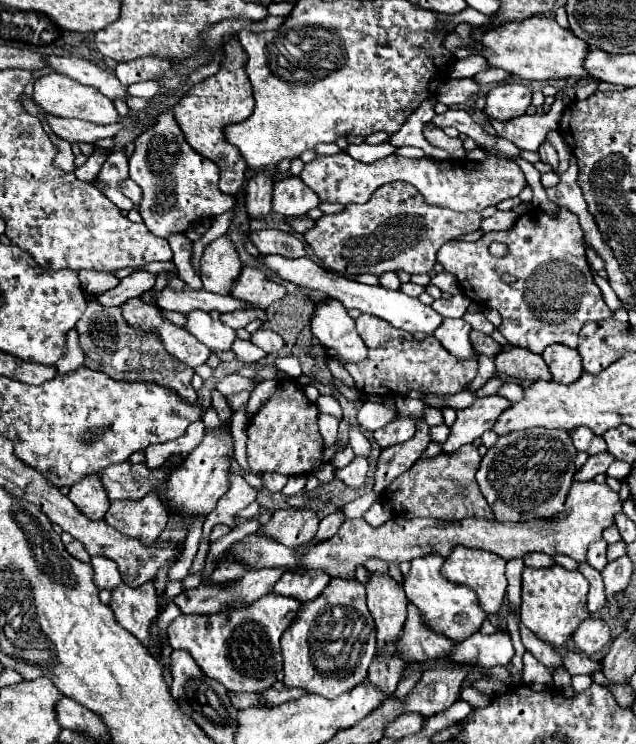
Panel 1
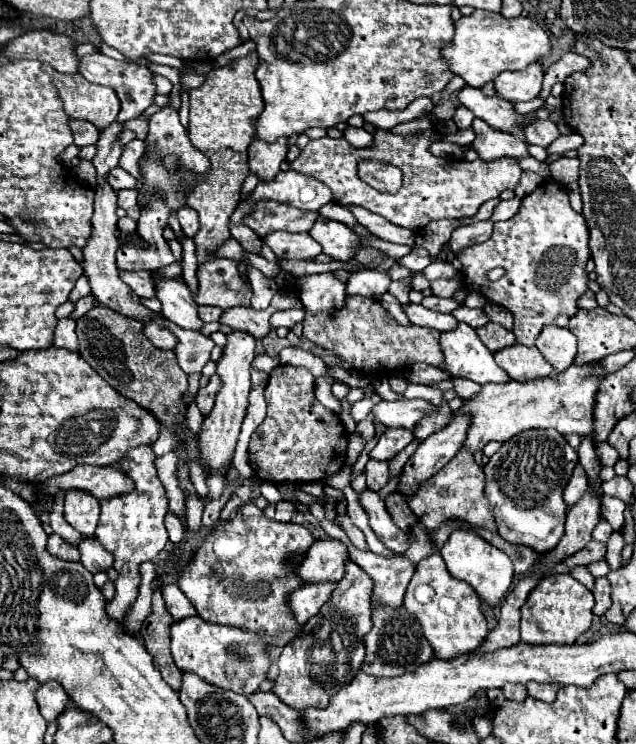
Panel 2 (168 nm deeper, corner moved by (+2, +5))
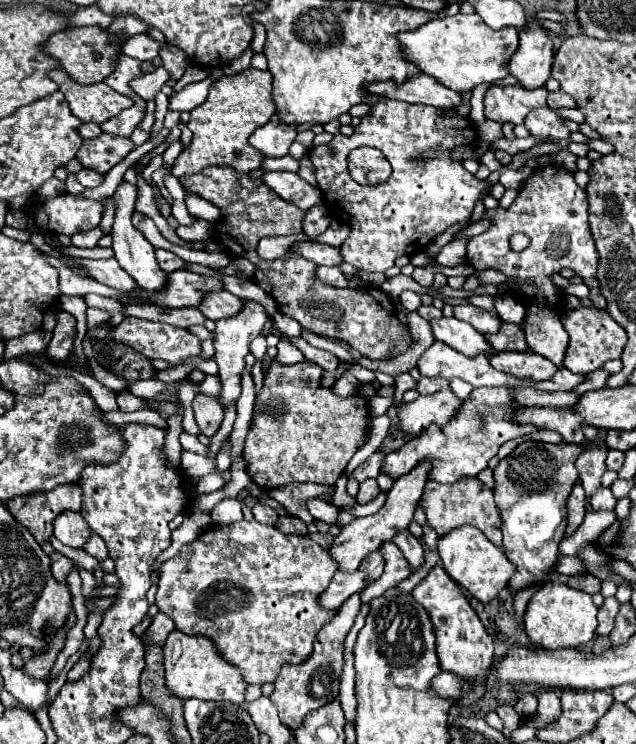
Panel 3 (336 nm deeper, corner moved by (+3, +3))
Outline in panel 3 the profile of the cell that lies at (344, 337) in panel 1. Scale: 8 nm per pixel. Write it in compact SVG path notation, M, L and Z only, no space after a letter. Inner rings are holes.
M318 266L316 270L316 278L328 286L338 286L338 288L346 288L348 280L346 276L340 272L338 266Z

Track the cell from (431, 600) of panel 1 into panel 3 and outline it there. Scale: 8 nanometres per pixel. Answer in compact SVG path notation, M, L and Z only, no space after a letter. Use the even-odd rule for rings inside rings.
M436 564L428 576L412 590L412 596L416 602L420 602L426 610L428 610L428 616L434 624L434 630L436 630L436 654L438 654L438 660L440 660L440 668L442 670L448 670L464 680L470 680L474 682L474 694L466 694L462 698L462 706L468 706L468 704L474 704L476 700L480 700L486 692L486 672L492 664L492 658L494 658L494 644L492 644L492 638L490 634L486 632L484 624L480 622L478 614L472 610L468 598L464 596L462 588L448 576L448 572Z

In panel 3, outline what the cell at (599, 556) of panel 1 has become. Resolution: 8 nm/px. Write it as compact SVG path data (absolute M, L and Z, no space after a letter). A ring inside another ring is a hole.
M590 510L586 514L582 526L572 536L562 540L560 554L572 556L572 554L578 554L588 544L596 544L600 540L600 536L612 526L614 520L616 520L614 512L594 512L594 510Z

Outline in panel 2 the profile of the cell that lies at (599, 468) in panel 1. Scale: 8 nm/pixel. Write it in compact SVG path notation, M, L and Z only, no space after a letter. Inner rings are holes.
M577 464L575 470L573 470L573 476L571 476L571 480L569 480L569 484L563 492L563 500L565 500L567 508L577 504L577 500L585 494L585 486L587 486L587 474L585 474L583 466Z

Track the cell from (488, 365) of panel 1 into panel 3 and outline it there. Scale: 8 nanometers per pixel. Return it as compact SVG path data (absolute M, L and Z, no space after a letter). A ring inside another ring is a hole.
M400 374L394 378L394 398L392 398L392 408L396 408L396 404L402 402L402 394L410 388L416 388L416 382L408 376L408 374Z

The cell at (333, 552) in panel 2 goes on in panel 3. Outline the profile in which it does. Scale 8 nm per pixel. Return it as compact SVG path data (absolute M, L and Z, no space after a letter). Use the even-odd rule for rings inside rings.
M420 462L420 466L414 466L408 474L404 474L404 478L398 478L392 486L392 490L388 492L386 504L372 516L364 516L364 518L356 518L350 524L346 524L340 534L334 538L332 548L328 550L328 554L332 554L332 558L336 558L338 570L344 572L356 572L360 562L372 552L378 550L380 544L384 540L392 540L400 530L406 530L412 522L414 510L418 506L418 500L422 496L422 490L428 482L428 462Z

